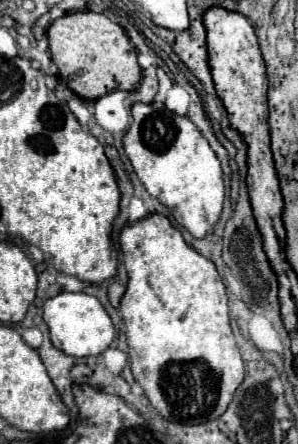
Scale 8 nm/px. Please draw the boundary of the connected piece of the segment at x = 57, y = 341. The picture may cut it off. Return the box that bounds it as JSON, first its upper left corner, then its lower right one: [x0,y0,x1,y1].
[43,291,115,357]

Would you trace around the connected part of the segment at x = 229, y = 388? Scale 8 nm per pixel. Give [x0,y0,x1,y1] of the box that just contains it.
[119,213,245,425]

